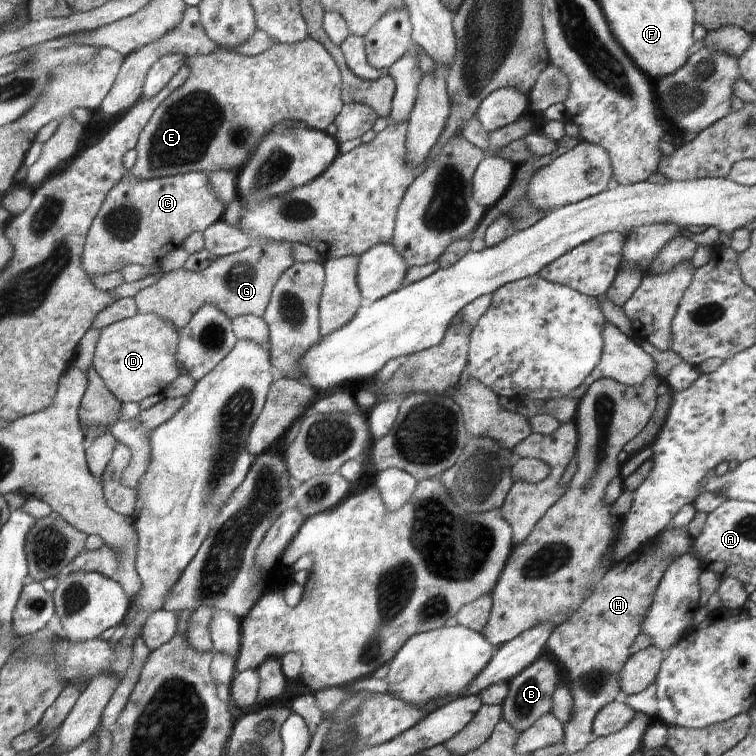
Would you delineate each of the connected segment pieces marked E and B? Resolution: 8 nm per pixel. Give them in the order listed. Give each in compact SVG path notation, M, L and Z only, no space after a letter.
M307 37L303 42L292 45L274 43L270 49L258 55L240 55L232 50L219 48L210 55L201 55L200 57L192 57L188 59L188 65L192 68L193 76L181 87L176 90L170 98L168 98L163 106L156 112L155 118L152 118L148 127L144 130L137 150L139 158L132 168L133 174L139 179L150 179L157 177L170 177L171 175L184 175L190 171L199 171L210 174L215 171L227 171L237 173L246 165L251 155L256 152L265 140L267 135L272 132L272 128L284 120L292 120L292 122L305 122L308 128L326 132L328 126L335 122L335 119L343 111L342 100L342 72L338 68L338 64L332 59L330 52L318 43L315 39Z
M540 656L531 666L522 670L508 683L509 692L504 700L503 719L509 721L518 731L522 732L538 721L553 708L553 695L559 684L559 668L552 664L552 658Z

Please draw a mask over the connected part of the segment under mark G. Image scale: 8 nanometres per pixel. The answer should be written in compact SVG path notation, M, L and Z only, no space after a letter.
M252 244L239 253L218 257L206 270L179 269L166 273L155 284L142 290L136 301L144 313L157 313L175 323L178 330L186 329L204 305L215 305L232 320L241 315L264 317L275 291L276 282L295 265L291 244Z

